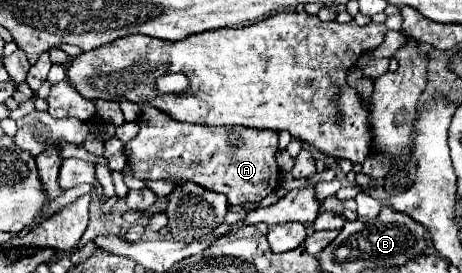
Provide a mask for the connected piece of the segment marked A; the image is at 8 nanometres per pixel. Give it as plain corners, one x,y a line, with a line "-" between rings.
148,102
142,104
142,114
138,118
140,124
140,132
136,134
136,138
132,138
132,142
128,142
128,148
132,150
132,172
136,178
140,180
174,180
174,184
184,184
184,182
196,182
208,190
214,192
222,192
228,194
228,204
236,206
236,204
246,204
246,202
262,202
272,190
278,188
278,164
276,164
276,152
278,152
278,132
272,130
256,130
256,128
246,128
246,126
204,126
204,124
186,124
186,122
176,122
172,116
168,116
162,110
156,110
154,106
150,106

